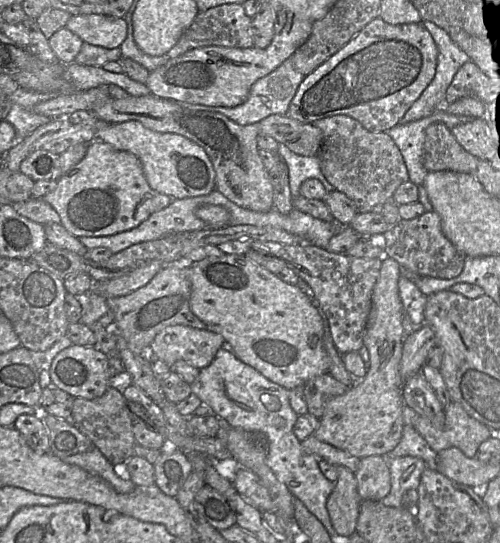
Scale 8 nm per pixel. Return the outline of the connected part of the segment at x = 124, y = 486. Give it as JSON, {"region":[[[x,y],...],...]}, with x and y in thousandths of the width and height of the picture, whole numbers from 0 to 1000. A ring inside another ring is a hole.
{"region":[[[190,821],[172,832],[152,836],[128,845],[130,853],[152,856],[170,867],[194,875],[216,888],[236,908],[264,906],[272,893],[260,884],[246,884],[232,871],[222,855],[202,831]]]}

